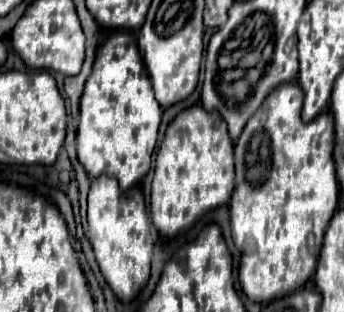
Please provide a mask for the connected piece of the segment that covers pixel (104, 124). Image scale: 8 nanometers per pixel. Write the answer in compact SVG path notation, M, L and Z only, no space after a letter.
M116 30L112 36L98 48L96 62L92 74L86 82L82 100L80 100L80 124L78 124L78 160L86 168L90 178L98 178L98 174L112 176L120 182L122 190L138 184L152 166L152 152L158 140L160 128L160 104L154 98L154 90L150 86L150 76L146 74L146 66L142 66L142 56L138 52L138 44L132 32Z

